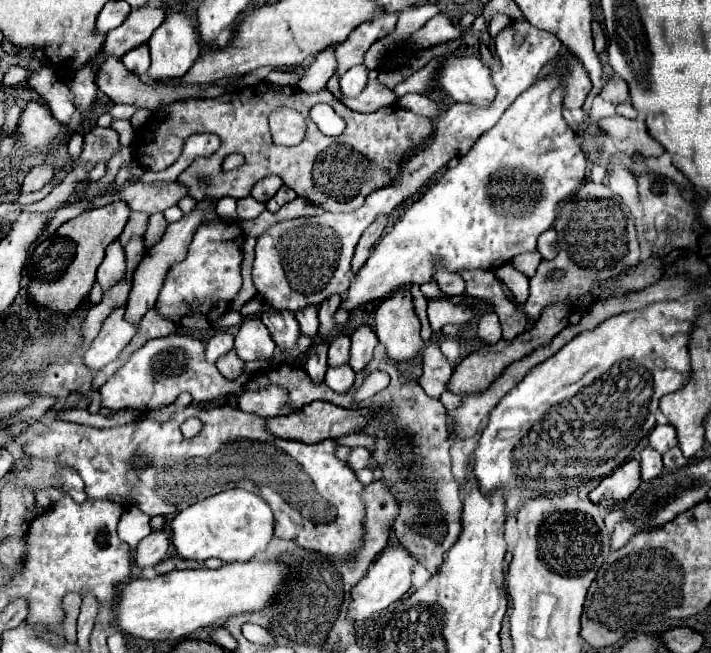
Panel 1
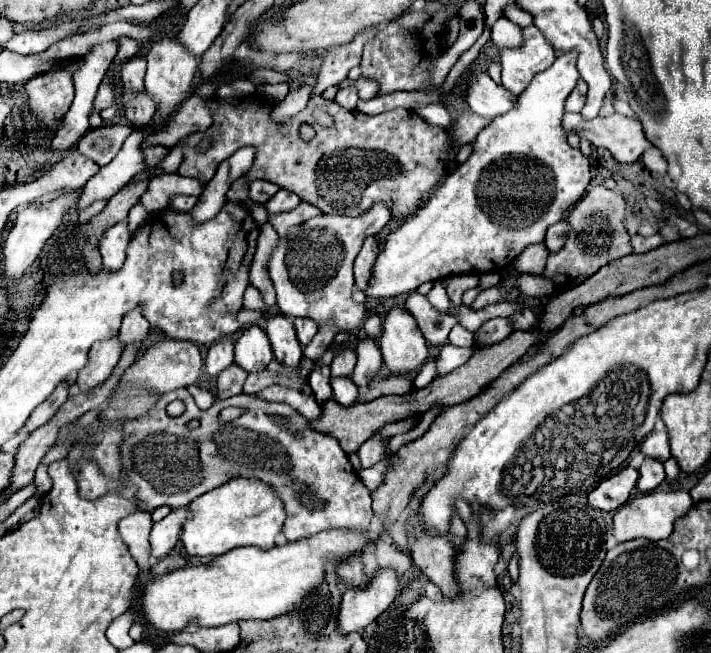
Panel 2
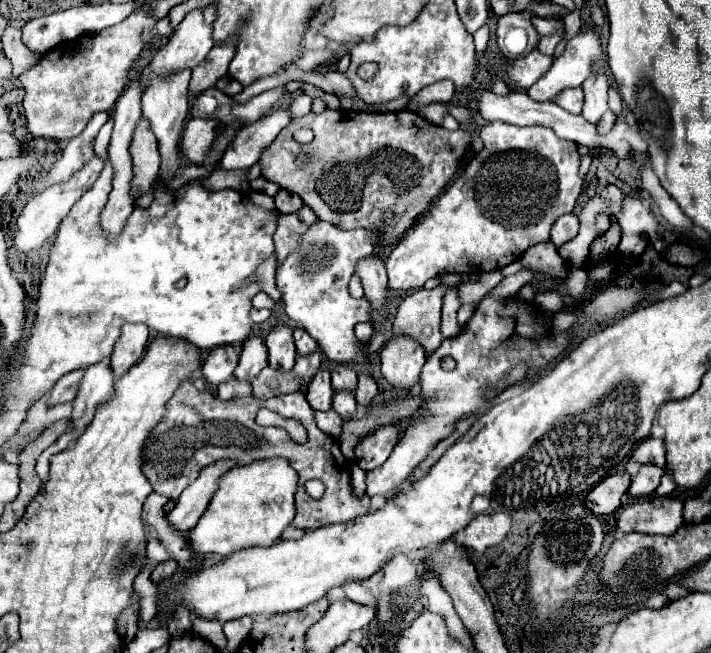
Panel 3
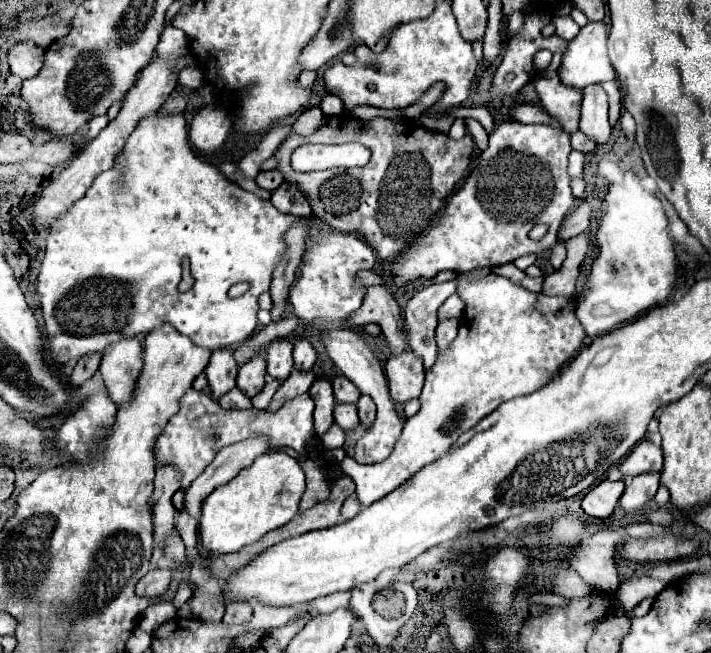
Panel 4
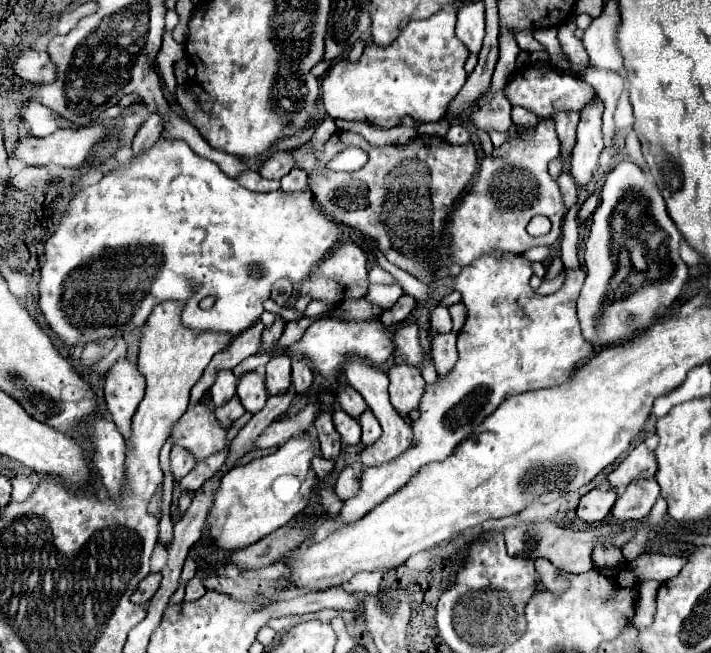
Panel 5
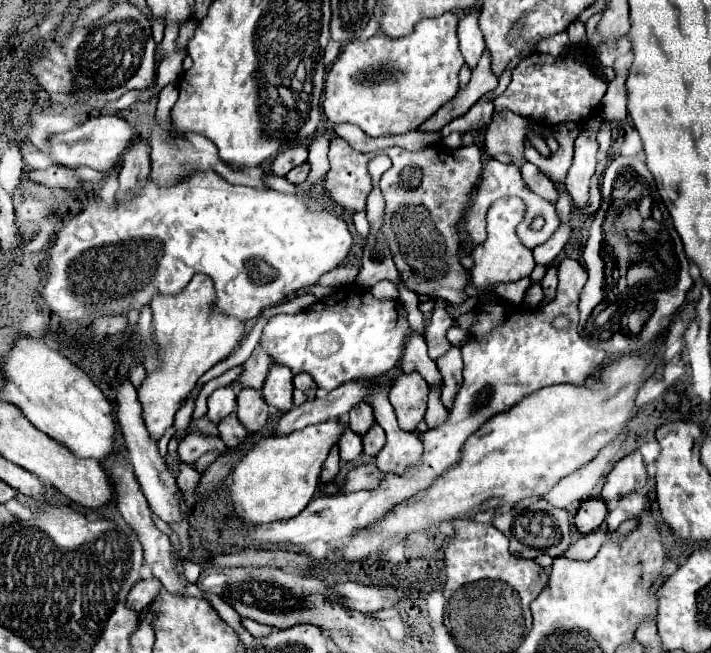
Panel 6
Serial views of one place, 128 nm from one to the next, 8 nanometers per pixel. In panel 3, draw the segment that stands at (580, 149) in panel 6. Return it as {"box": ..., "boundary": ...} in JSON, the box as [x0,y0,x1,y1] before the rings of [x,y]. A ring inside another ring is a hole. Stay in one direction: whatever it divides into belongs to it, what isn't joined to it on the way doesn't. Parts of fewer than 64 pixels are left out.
{"box":[582,68,608,124],"boundary":[[[598,68],[592,70],[592,76],[584,82],[584,94],[586,94],[586,100],[584,100],[584,110],[582,110],[582,116],[596,124],[602,114],[608,110],[608,104],[606,104],[606,98],[608,98],[608,78],[606,74],[602,74]]]}

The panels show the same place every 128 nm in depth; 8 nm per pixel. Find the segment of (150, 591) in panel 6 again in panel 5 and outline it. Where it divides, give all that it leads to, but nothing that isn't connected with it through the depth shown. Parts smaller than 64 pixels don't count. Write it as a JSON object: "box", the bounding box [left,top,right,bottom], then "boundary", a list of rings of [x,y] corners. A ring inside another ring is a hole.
{"box":[132,574,162,604],"boundary":[[[148,574],[148,576],[140,582],[138,590],[132,594],[132,602],[136,602],[136,604],[146,604],[146,602],[156,594],[156,590],[160,588],[160,580],[162,580],[162,574]]]}

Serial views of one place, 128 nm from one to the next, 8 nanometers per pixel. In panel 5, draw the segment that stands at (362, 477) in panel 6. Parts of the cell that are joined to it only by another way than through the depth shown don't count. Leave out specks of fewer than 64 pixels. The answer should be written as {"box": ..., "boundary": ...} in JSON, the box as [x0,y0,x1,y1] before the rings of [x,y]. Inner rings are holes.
{"box":[334,462,362,500],"boundary":[[[356,462],[352,466],[346,466],[340,472],[340,476],[336,480],[336,488],[334,488],[336,490],[336,496],[340,500],[348,500],[348,498],[356,496],[358,488],[360,488],[360,470],[362,470],[362,464]]]}

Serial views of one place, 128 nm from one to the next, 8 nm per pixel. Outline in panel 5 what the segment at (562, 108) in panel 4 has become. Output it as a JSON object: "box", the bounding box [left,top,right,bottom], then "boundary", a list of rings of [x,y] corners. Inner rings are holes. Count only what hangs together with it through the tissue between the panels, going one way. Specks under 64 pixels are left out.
{"box":[552,112,580,154],"boundary":[[[554,112],[552,120],[556,122],[556,132],[562,142],[562,152],[570,154],[576,144],[576,126],[580,120],[578,112]]]}

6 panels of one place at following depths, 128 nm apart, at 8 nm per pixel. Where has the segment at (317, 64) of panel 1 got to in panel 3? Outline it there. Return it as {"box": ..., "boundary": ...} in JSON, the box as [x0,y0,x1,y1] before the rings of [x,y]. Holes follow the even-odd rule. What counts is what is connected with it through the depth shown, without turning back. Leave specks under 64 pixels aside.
{"box":[220,106,292,170],"boundary":[[[282,106],[264,118],[248,124],[240,134],[236,136],[236,142],[232,142],[220,160],[222,170],[250,170],[258,158],[260,152],[272,144],[272,140],[280,134],[282,128],[286,128],[292,120],[290,106]]]}

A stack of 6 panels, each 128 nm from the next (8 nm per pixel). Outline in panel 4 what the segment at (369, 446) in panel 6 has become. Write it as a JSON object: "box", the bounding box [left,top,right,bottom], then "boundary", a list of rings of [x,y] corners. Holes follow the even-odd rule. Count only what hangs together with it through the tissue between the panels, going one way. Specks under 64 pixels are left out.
{"box":[358,394,376,426],"boundary":[[[362,394],[358,400],[358,416],[360,416],[360,422],[364,426],[372,426],[374,416],[376,416],[376,406],[368,394]]]}

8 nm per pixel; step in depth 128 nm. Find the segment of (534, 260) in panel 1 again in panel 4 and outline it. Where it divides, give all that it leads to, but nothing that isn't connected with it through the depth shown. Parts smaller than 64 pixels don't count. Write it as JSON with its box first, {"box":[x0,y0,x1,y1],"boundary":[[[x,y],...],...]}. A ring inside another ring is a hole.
{"box":[548,242,566,270],"boundary":[[[556,242],[556,244],[548,250],[548,262],[552,264],[554,270],[558,270],[558,268],[562,266],[564,258],[566,258],[566,248],[564,248],[562,242]]]}

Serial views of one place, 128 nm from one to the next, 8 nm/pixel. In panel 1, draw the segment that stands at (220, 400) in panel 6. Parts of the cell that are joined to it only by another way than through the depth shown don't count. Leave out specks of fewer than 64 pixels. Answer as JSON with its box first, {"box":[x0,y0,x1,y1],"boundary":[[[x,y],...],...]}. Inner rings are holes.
{"box":[206,330,234,362],"boundary":[[[218,330],[206,342],[206,358],[208,358],[208,362],[216,362],[220,356],[230,352],[232,346],[234,346],[234,336],[230,332]]]}

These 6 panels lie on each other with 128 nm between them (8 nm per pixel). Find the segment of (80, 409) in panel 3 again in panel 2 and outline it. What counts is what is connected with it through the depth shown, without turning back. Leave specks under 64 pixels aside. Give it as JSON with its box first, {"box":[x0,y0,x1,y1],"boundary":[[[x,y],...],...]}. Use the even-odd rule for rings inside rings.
{"box":[34,336,124,498],"boundary":[[[118,336],[92,344],[88,352],[88,364],[78,372],[78,378],[76,378],[80,392],[88,394],[90,388],[100,386],[112,374],[112,368],[120,360],[122,350],[124,350],[124,344],[120,344]],[[40,464],[38,466],[38,470],[36,470],[36,478],[34,478],[34,484],[38,486],[38,492],[36,492],[36,496],[38,498],[42,498],[42,496],[46,496],[48,492],[50,492],[50,478],[48,478],[48,474],[46,474],[46,468]]]}

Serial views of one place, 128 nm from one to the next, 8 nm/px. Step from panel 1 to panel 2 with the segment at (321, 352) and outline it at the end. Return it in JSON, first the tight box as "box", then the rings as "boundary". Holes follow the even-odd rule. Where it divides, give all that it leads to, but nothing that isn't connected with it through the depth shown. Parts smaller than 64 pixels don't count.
{"box":[310,364,332,402],"boundary":[[[326,364],[322,366],[314,366],[314,370],[310,372],[310,388],[314,392],[314,398],[318,402],[324,402],[332,396],[332,388],[330,388],[330,368]]]}

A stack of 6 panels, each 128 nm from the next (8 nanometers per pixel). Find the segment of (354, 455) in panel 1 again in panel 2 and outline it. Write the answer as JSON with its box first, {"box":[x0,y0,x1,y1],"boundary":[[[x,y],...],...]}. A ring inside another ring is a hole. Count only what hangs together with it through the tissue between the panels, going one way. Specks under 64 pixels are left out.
{"box":[358,436,386,468],"boundary":[[[374,436],[374,438],[366,440],[366,442],[360,446],[360,450],[358,450],[362,468],[370,468],[370,466],[374,466],[376,462],[380,462],[382,458],[386,458],[384,452],[386,452],[386,438]]]}

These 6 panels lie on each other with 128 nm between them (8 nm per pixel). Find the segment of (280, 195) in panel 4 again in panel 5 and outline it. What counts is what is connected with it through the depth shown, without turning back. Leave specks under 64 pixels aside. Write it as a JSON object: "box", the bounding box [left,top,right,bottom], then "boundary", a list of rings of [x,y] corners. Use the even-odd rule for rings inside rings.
{"box":[280,168,308,192],"boundary":[[[294,168],[288,176],[284,176],[284,180],[280,180],[280,184],[282,192],[304,192],[308,188],[308,178],[304,170]]]}

